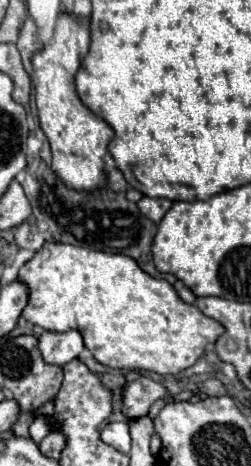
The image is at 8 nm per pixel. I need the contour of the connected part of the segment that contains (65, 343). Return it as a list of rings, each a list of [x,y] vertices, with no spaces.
[[[44,330],[38,348],[48,364],[64,366],[66,362],[78,358],[78,354],[84,350],[84,342],[78,330],[68,330],[68,332]]]

